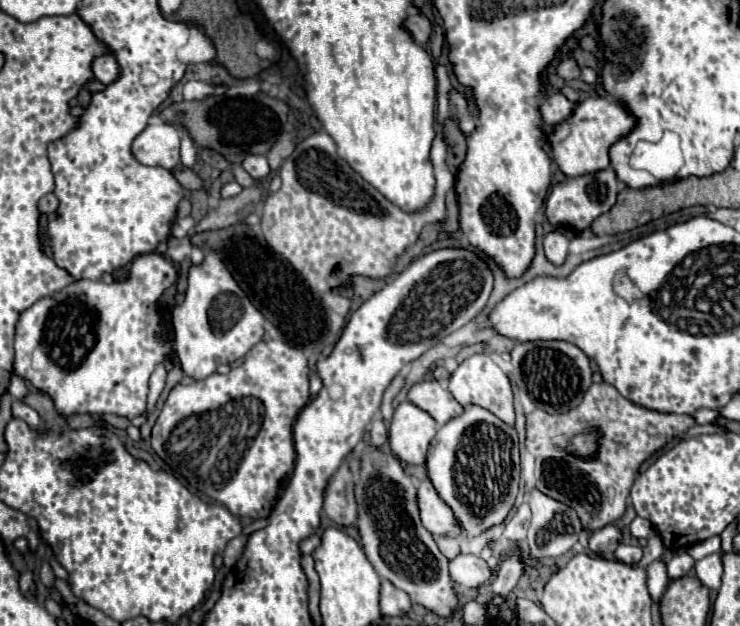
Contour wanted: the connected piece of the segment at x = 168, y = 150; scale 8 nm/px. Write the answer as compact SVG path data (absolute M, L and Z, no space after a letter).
M157 123L147 125L137 139L133 141L133 155L143 165L161 165L173 171L181 157L179 157L181 135L173 123Z

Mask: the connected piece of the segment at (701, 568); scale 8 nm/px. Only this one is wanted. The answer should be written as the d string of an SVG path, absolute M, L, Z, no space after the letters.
M711 553L703 559L699 559L695 563L695 573L703 585L707 585L709 589L717 589L721 585L721 577L723 577L721 553Z

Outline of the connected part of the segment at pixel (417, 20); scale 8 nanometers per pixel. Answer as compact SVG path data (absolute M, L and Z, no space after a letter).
M419 13L409 15L403 25L419 45L427 45L427 39L431 35L431 23L423 15L419 15Z

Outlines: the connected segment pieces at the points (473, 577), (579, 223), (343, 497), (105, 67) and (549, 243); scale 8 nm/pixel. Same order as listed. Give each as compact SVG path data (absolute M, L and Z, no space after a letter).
M457 555L449 561L449 573L455 583L461 583L465 587L475 589L481 583L487 583L491 579L491 571L487 563L481 557L475 555Z
M609 167L609 169L597 171L597 173L571 177L563 185L557 183L547 197L547 203L545 203L547 211L545 213L547 213L547 219L553 227L565 223L577 231L583 231L583 229L591 227L591 223L597 217L607 213L615 205L615 199L617 199L617 177L615 177L615 171Z
M345 463L327 481L323 493L323 511L337 525L353 525L357 519L357 505L353 497L353 475Z
M109 53L109 55L103 55L103 57L97 57L93 61L93 73L95 77L105 83L105 85L111 85L113 81L119 79L119 73L121 73L121 67L117 63L117 59Z
M553 231L543 239L543 249L545 249L545 257L553 265L561 267L567 259L567 253L569 253L569 239L565 235L561 235L559 231Z

